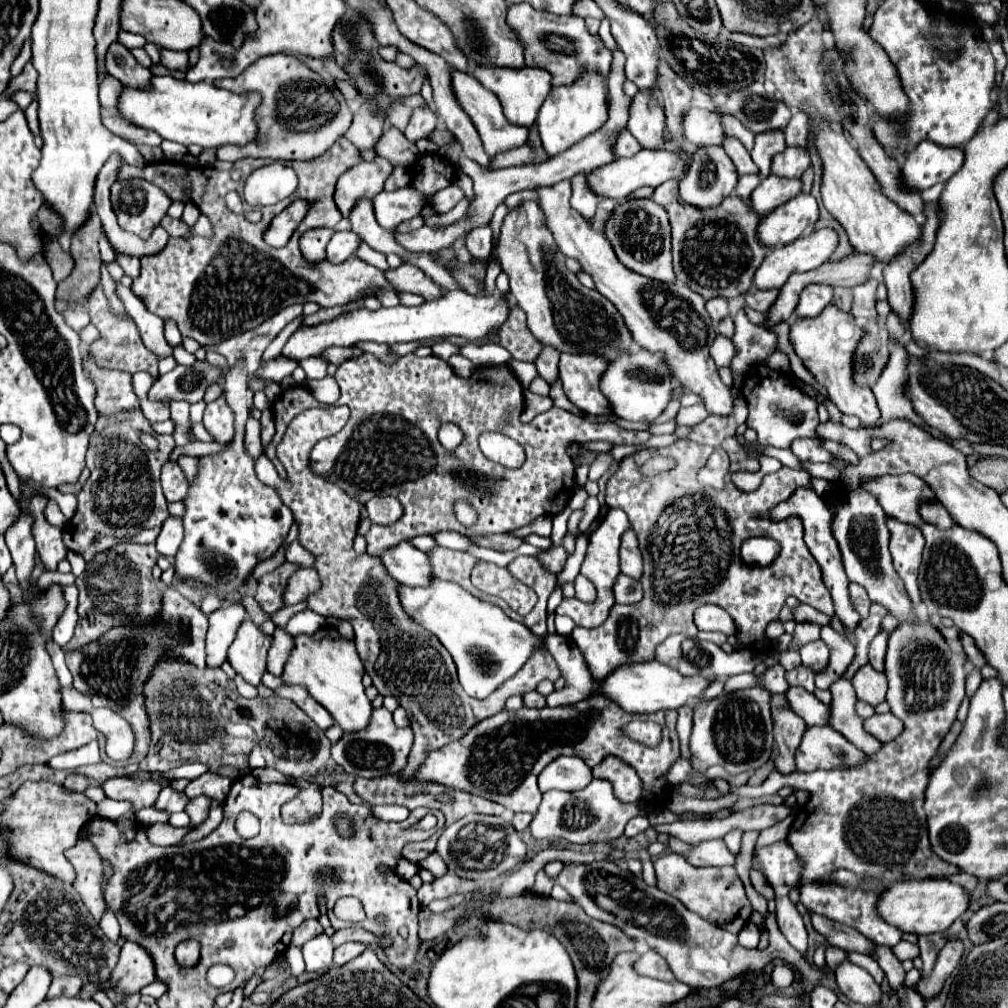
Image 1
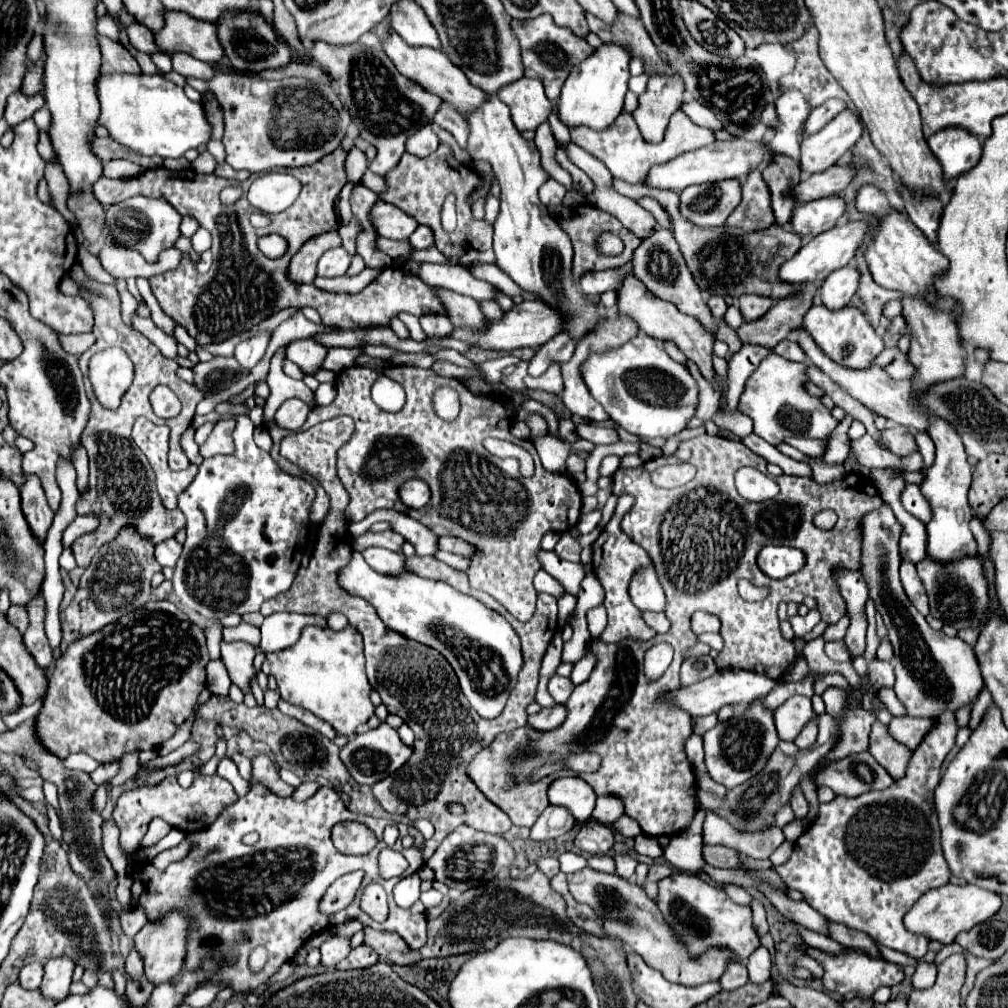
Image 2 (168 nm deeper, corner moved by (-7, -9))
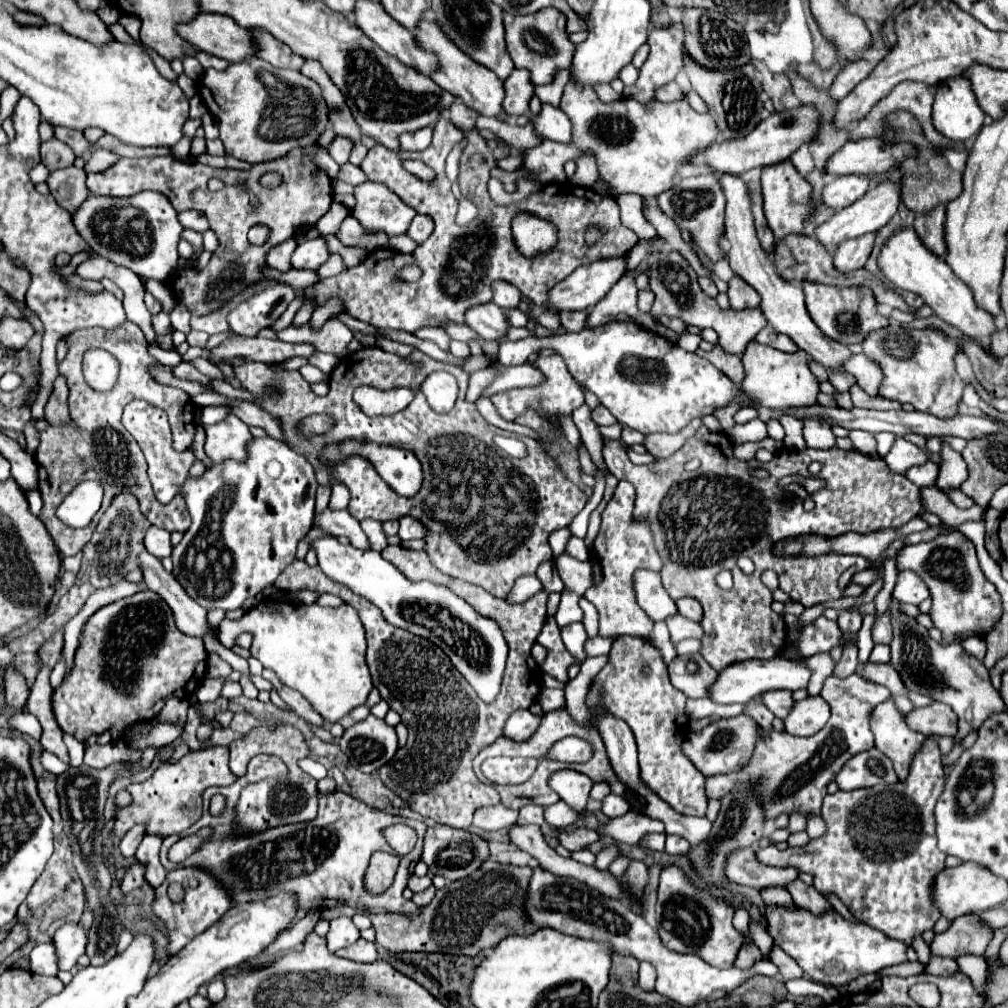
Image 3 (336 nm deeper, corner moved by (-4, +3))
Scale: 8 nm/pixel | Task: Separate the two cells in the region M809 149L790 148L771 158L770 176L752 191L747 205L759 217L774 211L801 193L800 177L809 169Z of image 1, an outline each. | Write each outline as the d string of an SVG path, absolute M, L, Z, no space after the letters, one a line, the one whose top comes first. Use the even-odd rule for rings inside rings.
M790 148L771 158L770 174L787 180L800 180L804 171L809 169L809 149Z
M770 174L752 191L747 205L758 218L762 217L799 195L801 187L800 180L787 180Z

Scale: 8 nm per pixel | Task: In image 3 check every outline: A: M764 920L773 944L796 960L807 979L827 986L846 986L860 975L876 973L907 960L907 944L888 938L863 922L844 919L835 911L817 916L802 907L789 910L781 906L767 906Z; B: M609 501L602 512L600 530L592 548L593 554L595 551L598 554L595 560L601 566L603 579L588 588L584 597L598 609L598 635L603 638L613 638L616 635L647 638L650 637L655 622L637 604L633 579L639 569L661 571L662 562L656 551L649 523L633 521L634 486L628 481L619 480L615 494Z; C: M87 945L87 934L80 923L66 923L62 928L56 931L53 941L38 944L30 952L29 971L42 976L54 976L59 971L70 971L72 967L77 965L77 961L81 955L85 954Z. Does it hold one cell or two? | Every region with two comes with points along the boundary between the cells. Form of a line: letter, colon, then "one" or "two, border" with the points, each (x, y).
A: one
B: one
C: two, border (53, 941), (56, 956), (59, 970)

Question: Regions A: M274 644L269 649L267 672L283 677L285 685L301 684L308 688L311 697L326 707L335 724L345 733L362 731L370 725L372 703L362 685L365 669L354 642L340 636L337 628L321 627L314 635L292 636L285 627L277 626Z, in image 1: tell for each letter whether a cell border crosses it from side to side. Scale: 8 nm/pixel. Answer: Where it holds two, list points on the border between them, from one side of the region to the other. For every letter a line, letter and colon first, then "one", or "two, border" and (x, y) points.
A: two, border (294, 636), (293, 647), (283, 664), (281, 675)

